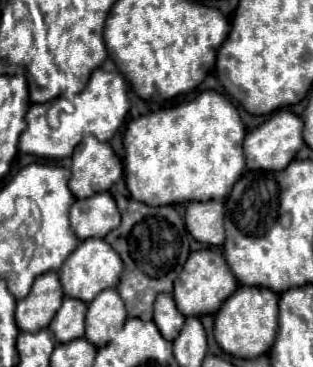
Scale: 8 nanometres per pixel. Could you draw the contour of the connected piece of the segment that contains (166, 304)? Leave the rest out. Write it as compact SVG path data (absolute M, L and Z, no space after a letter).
M161 293L155 299L153 321L157 323L157 329L161 331L161 335L167 341L173 341L185 323L185 315L181 315L181 311L177 311L177 305L173 303L173 297L169 293Z

